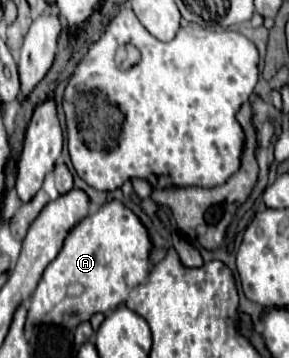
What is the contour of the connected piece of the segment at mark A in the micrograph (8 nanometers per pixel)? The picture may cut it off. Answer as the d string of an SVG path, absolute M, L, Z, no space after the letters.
M105 203L95 215L89 215L69 231L59 255L47 265L35 293L31 295L31 305L27 311L25 329L33 325L57 325L75 331L79 323L89 321L93 313L109 313L127 299L127 293L145 279L149 267L149 235L135 213L131 213L123 203Z

